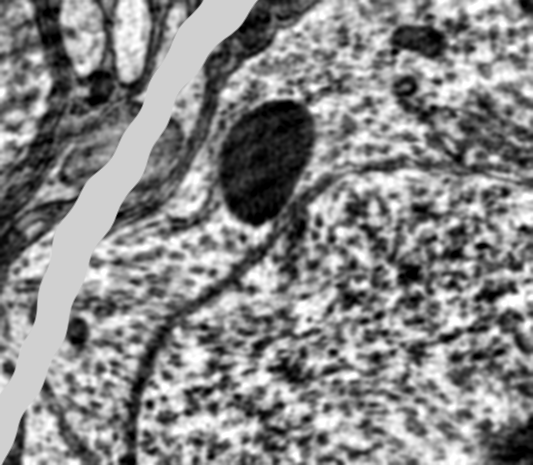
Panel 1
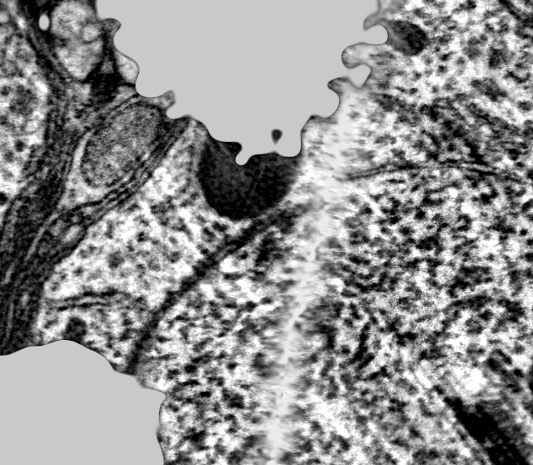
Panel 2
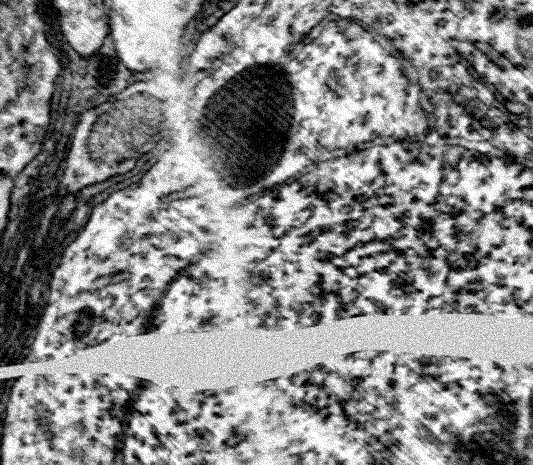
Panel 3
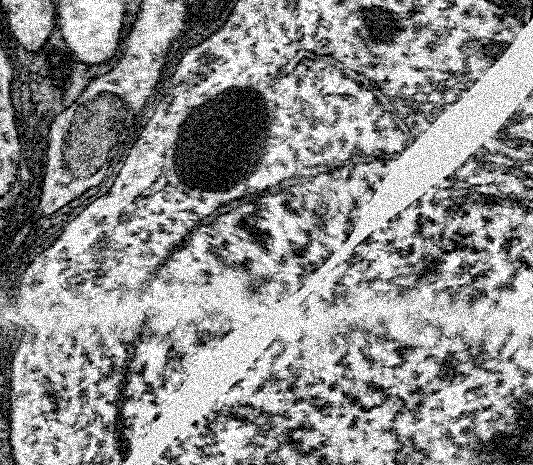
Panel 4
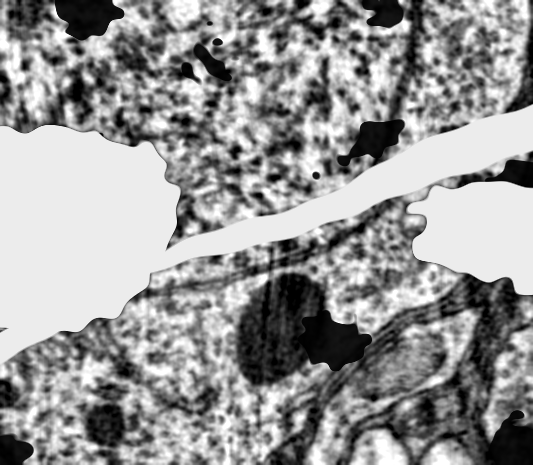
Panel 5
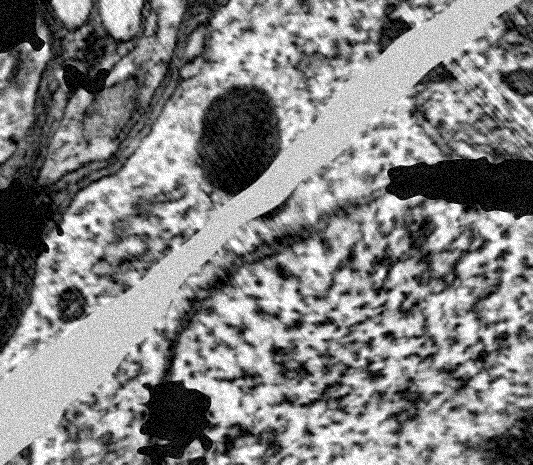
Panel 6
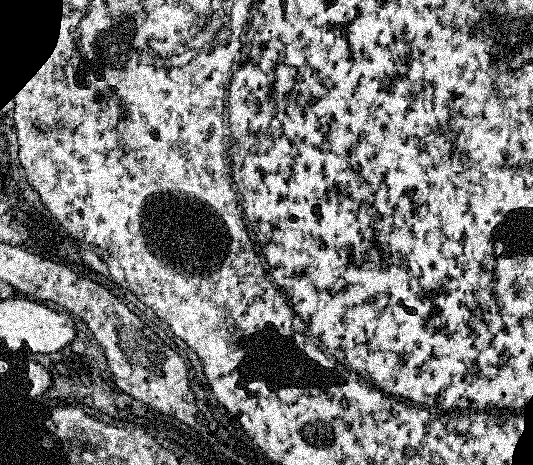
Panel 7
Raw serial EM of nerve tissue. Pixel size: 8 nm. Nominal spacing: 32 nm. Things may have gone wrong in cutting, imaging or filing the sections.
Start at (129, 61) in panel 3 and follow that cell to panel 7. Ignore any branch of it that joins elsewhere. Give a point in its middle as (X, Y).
(26, 326)

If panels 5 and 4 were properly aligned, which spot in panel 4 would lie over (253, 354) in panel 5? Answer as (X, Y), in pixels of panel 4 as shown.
(249, 111)

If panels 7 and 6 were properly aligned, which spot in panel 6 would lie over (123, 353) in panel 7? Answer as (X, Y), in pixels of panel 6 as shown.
(110, 89)

